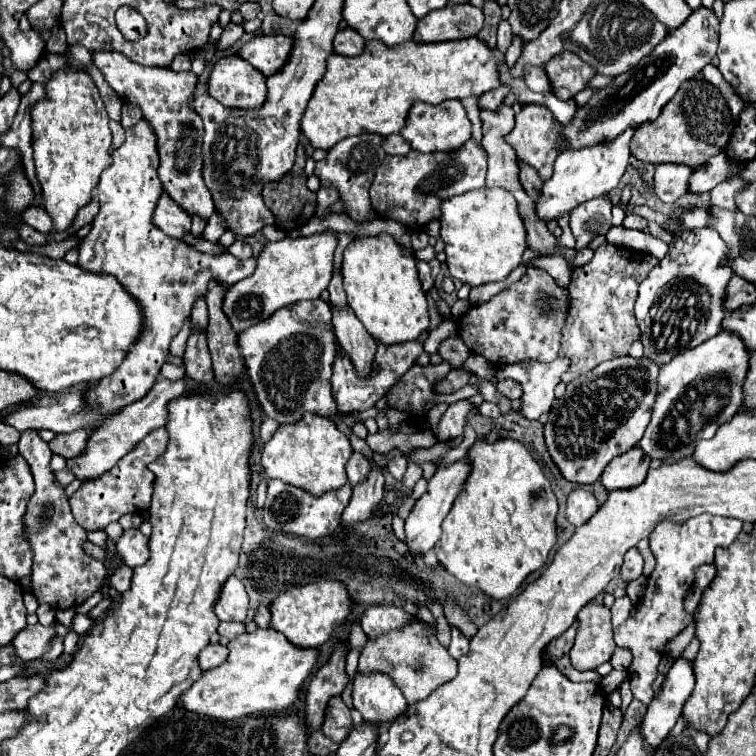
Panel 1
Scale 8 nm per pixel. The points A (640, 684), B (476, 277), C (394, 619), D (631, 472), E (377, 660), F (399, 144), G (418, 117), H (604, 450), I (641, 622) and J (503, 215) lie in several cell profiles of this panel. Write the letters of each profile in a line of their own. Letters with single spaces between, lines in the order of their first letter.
A I
B J
C
D
E
F
G
H

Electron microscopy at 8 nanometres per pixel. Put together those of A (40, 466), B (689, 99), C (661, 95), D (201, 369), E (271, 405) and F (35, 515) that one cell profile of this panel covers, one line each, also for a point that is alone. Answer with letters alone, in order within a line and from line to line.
A F
B
C
D
E

